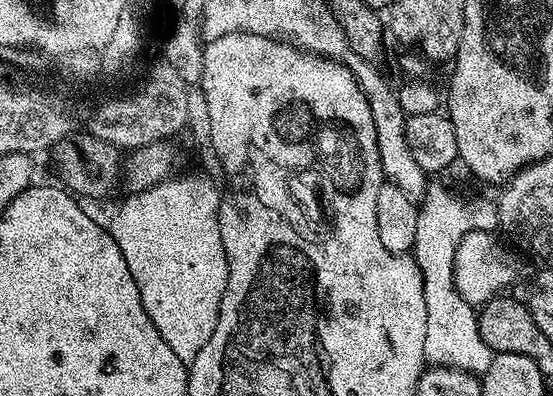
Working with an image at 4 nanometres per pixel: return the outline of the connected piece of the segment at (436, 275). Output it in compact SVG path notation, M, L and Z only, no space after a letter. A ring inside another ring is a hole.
M436 182L429 183L423 203L419 205L418 234L414 234L412 252L436 252L436 261L423 261L422 264L426 298L425 361L432 366L460 368L463 372L483 374L490 366L494 353L479 333L477 309L468 304L462 294L458 294L454 282L454 254L464 235L483 229L484 220L496 220L496 204L467 204L459 200L450 189Z

